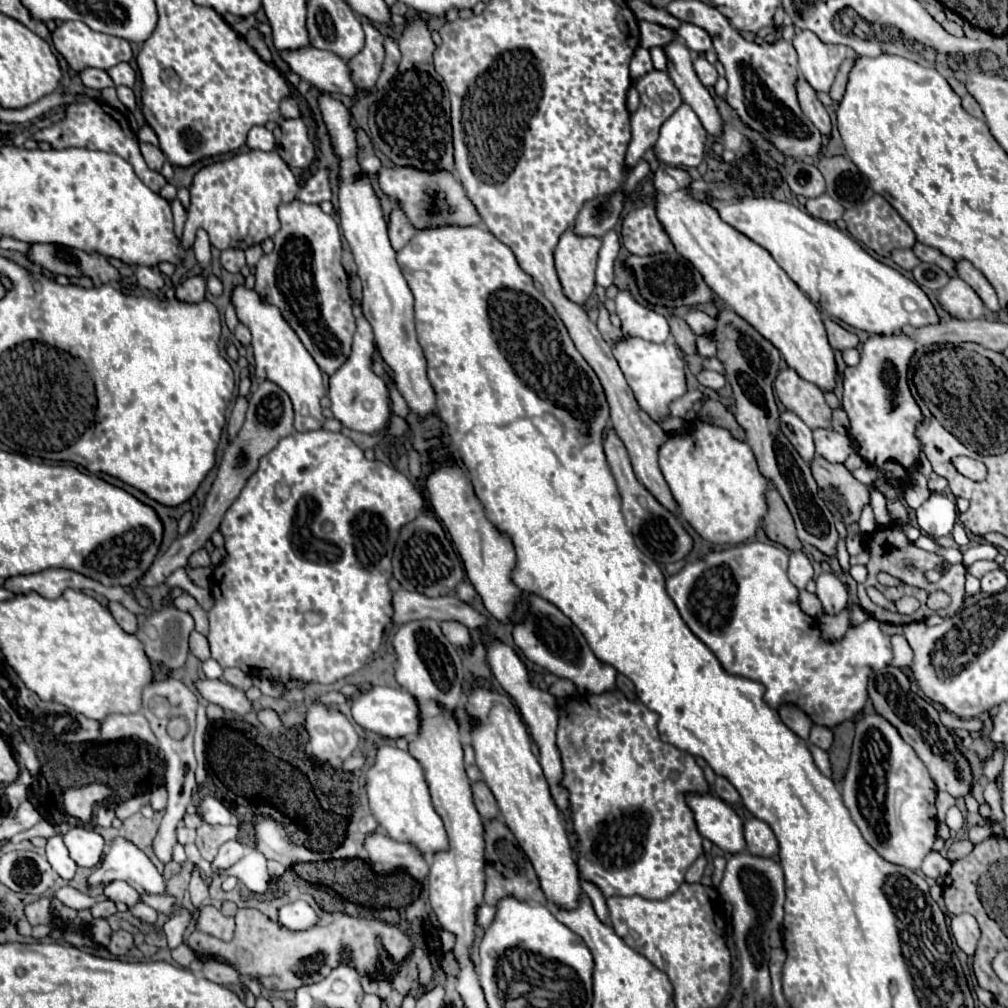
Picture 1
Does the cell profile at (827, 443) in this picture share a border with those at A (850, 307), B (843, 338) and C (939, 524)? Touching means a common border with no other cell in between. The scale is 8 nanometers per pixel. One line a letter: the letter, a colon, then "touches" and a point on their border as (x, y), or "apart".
A: apart
B: apart
C: apart

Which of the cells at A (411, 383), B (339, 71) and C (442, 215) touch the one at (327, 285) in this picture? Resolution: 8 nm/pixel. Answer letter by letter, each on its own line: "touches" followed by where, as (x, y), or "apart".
A: touches (340, 230)
B: apart
C: apart

